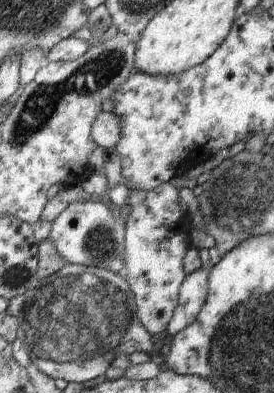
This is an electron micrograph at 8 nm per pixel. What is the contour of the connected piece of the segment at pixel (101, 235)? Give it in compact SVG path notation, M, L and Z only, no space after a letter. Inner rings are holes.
M78 196L72 199L72 202L59 214L59 217L51 223L50 231L50 237L55 249L63 257L63 261L66 264L99 267L99 269L107 269L107 271L112 271L120 275L124 275L125 269L125 259L123 259L125 234L125 219L120 217L110 204L93 201L91 199L82 200Z

